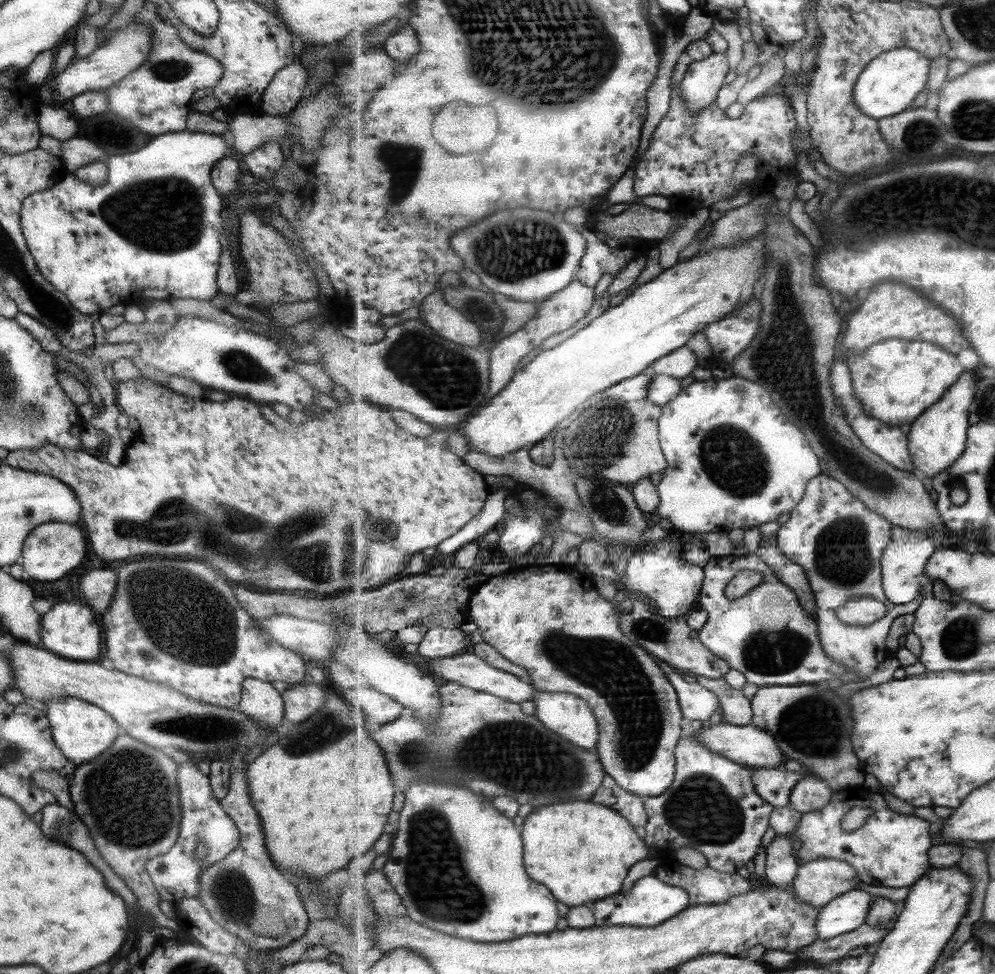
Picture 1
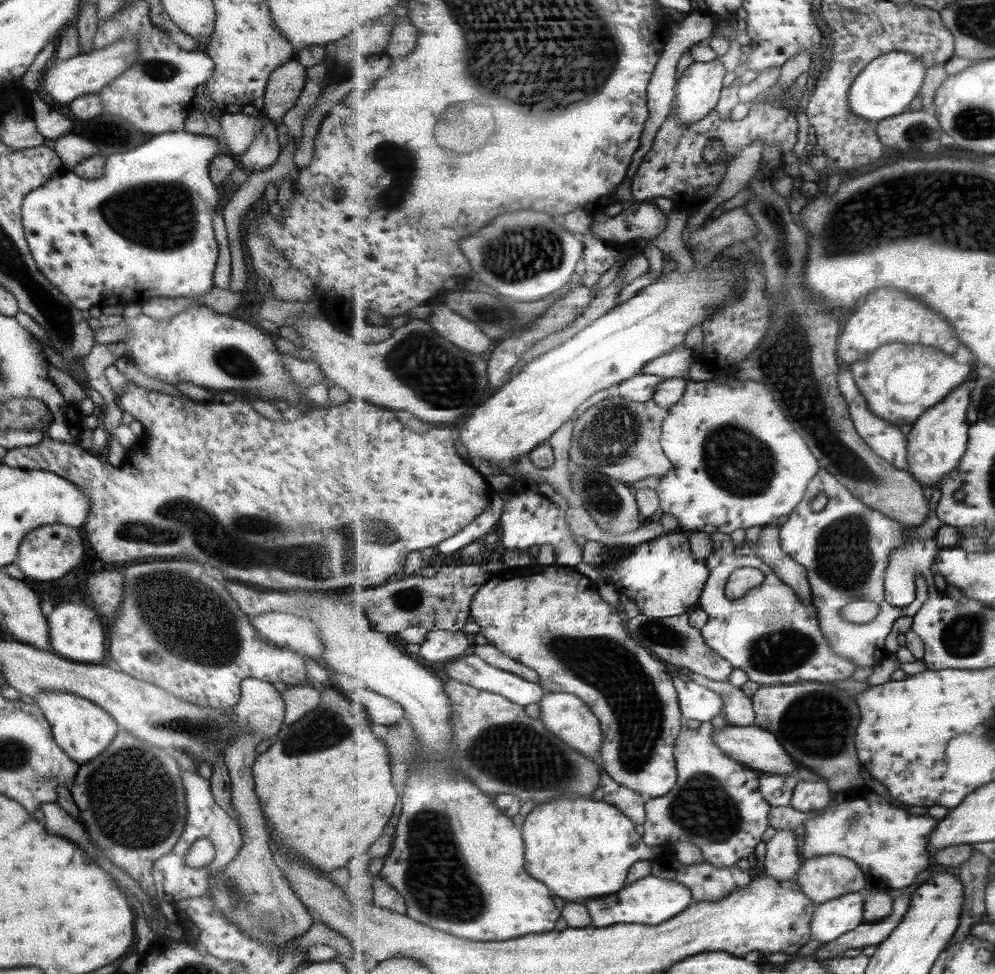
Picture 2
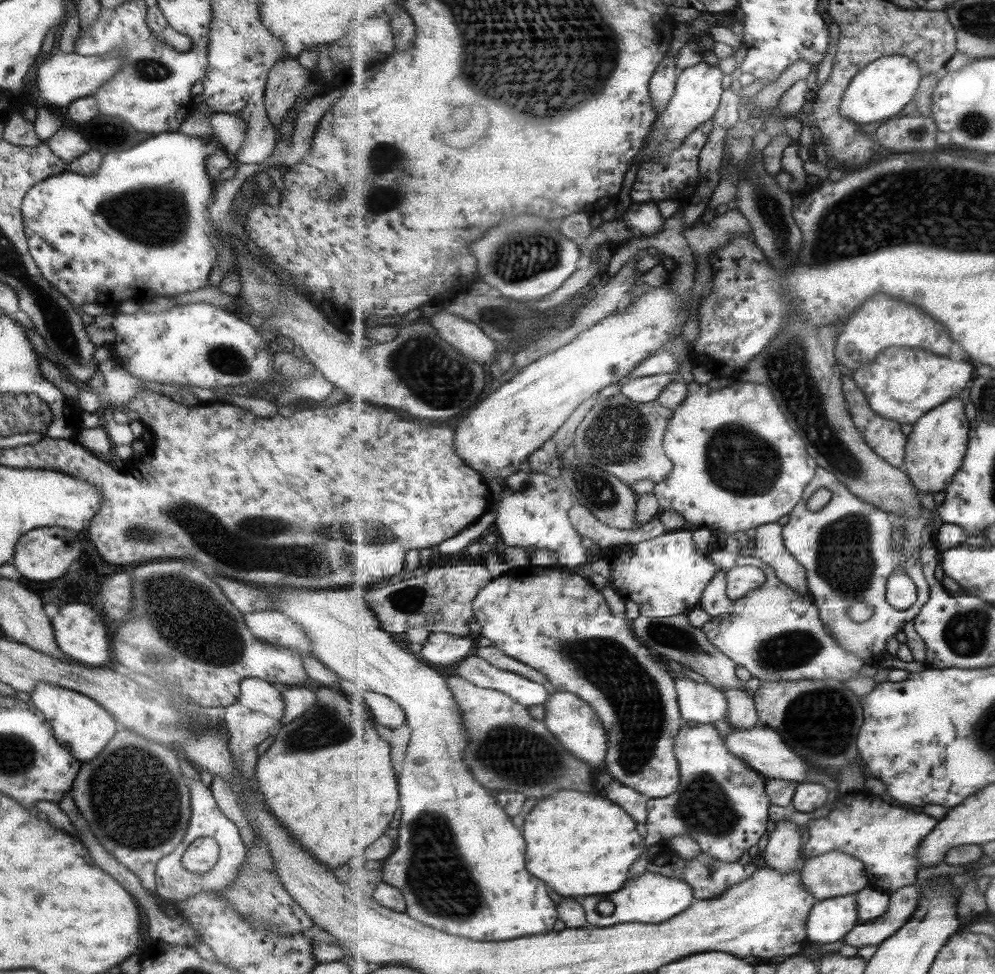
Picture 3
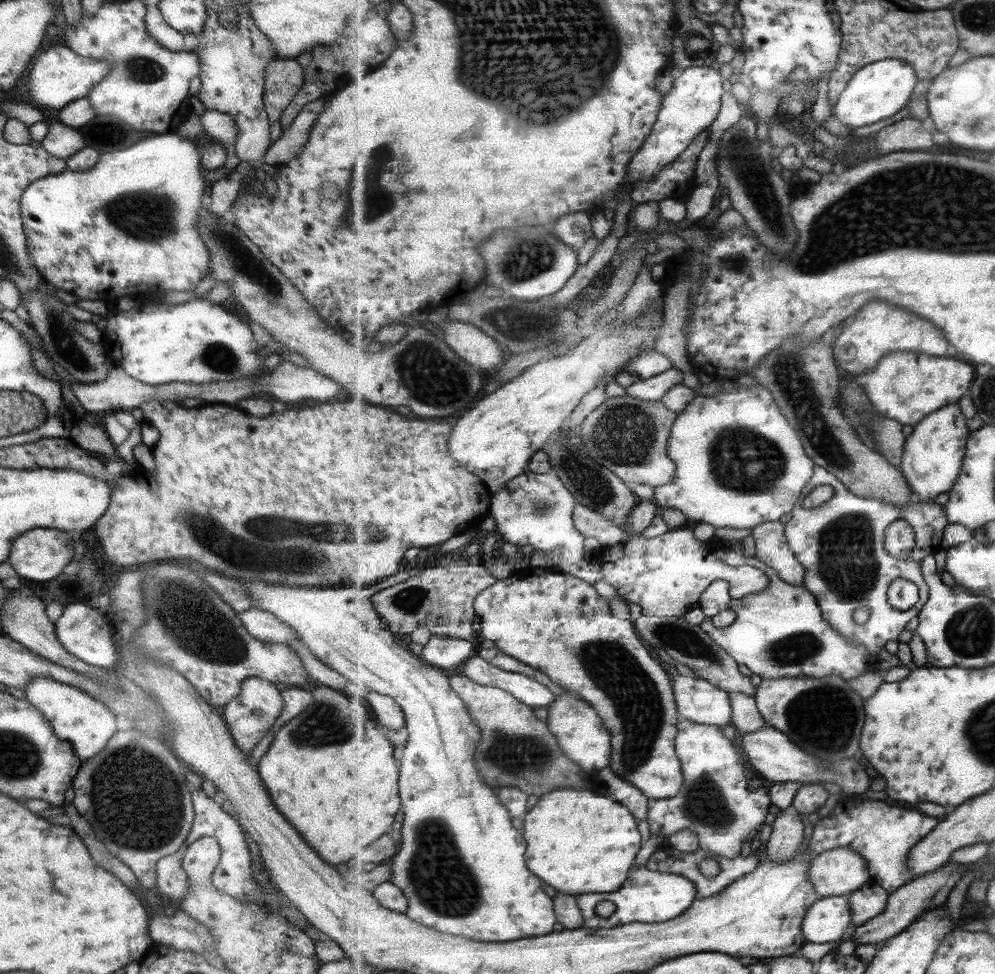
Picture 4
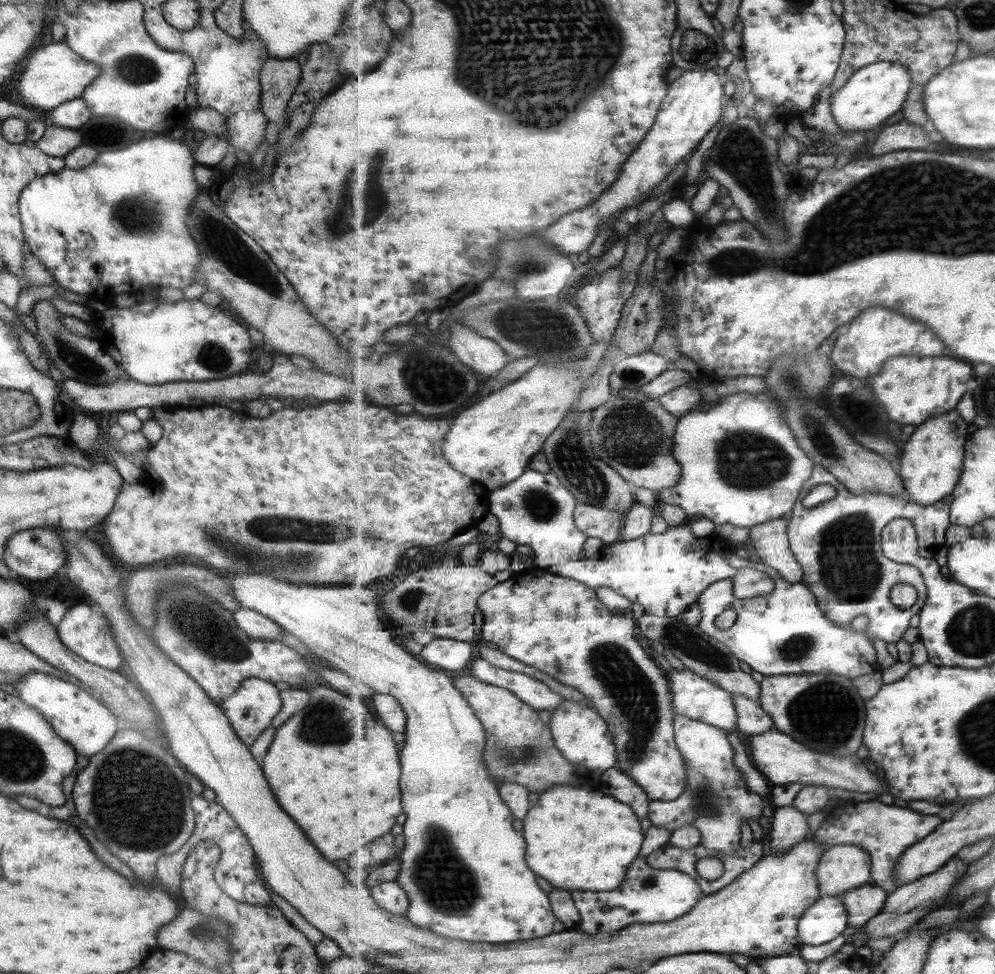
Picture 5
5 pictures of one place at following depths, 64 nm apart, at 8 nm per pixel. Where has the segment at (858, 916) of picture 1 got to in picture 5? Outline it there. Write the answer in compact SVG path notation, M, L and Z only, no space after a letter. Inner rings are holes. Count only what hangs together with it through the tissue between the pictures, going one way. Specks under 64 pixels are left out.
M822 896L799 921L801 945L829 944L849 930L849 912L841 896Z

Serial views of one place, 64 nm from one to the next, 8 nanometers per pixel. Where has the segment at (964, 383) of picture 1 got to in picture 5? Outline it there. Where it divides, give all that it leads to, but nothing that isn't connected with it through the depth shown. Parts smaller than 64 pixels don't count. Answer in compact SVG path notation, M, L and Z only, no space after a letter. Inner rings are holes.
M957 410L927 420L916 427L909 438L906 438L900 460L900 475L905 482L907 497L921 506L929 506L952 495L964 471L967 440L969 424Z

